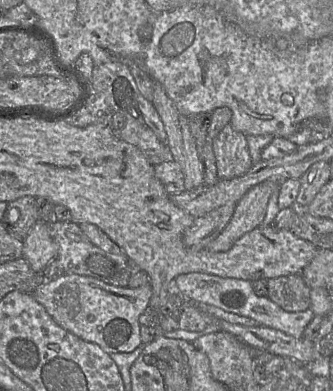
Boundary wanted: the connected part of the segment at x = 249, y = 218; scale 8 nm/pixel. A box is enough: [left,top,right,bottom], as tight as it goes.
[205,180,280,252]

